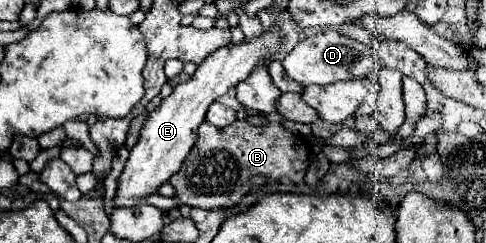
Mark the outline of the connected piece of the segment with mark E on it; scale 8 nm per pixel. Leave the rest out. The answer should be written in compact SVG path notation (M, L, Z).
M271 29L263 33L257 39L243 41L241 45L227 45L225 49L219 49L217 53L209 55L193 73L193 77L187 83L179 83L169 97L161 101L161 105L149 113L147 121L141 127L139 141L131 149L131 155L127 159L127 165L117 181L117 195L113 199L113 205L125 205L125 207L137 207L145 201L145 195L155 193L157 187L173 173L177 173L189 155L191 147L197 141L197 129L205 121L205 113L209 105L225 95L231 87L235 87L239 81L245 81L249 73L261 63L269 61L273 53L281 49L281 35L277 29Z

